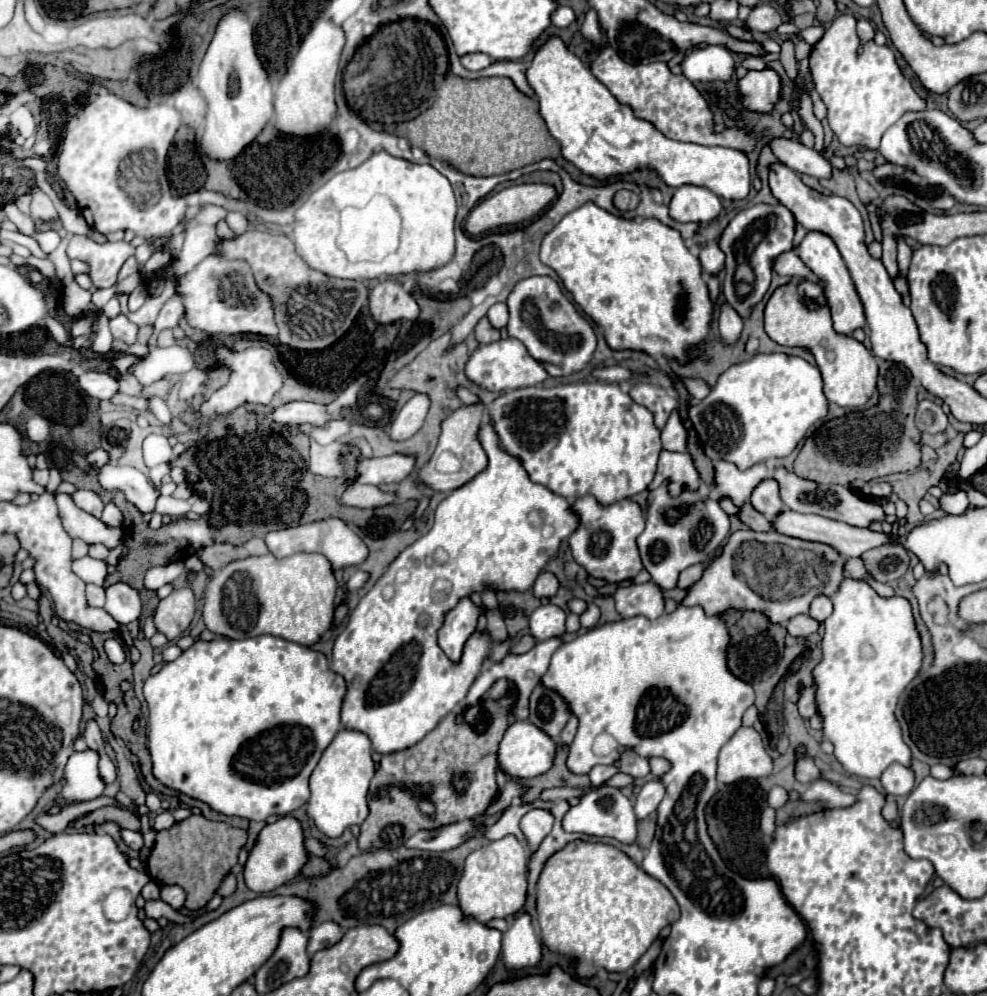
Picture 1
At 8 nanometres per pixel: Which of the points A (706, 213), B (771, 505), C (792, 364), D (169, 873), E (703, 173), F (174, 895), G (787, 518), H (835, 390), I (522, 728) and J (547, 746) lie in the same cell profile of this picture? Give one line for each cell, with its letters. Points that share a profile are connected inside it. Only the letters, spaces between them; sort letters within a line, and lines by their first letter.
A
B
C
D
E
F
G
H
I J

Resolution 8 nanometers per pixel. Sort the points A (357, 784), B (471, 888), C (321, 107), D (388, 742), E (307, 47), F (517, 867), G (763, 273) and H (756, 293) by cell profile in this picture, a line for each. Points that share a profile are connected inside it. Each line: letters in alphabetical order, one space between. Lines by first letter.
A
B F
C E
D
G H

